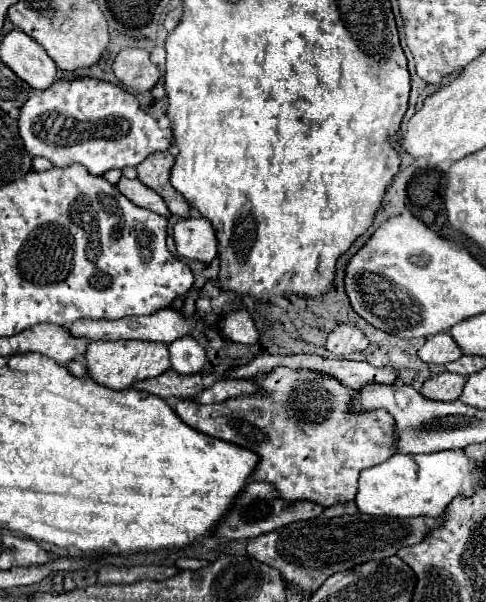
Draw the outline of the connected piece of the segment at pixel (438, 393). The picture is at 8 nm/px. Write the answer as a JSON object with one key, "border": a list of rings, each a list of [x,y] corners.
{"border":[[[440,373],[424,381],[420,393],[426,399],[434,399],[434,401],[456,401],[462,393],[464,383],[466,379],[456,373]]]}

